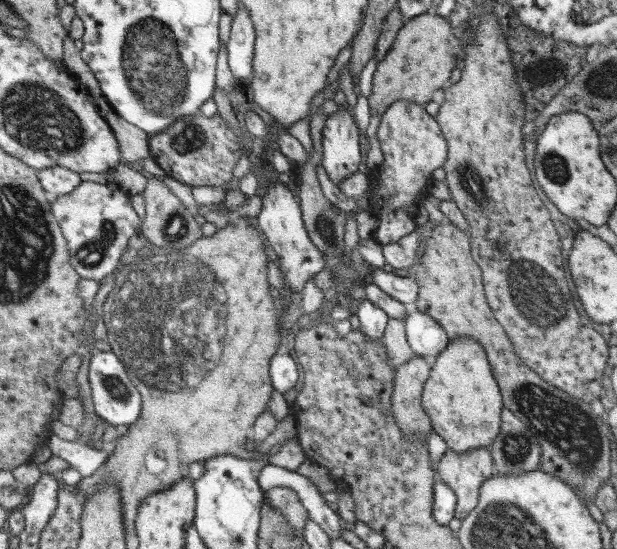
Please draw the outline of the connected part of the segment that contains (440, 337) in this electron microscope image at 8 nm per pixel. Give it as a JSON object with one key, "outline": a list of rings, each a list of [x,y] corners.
{"outline":[[[411,306],[405,321],[407,339],[415,356],[434,362],[449,347],[446,329],[431,315]]]}

